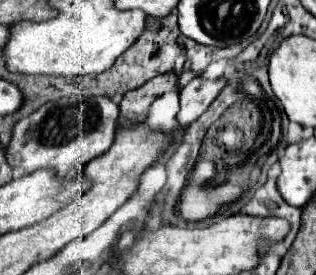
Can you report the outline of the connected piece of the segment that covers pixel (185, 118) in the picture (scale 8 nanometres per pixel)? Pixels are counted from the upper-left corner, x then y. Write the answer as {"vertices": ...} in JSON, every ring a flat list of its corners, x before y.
{"vertices":[[197,76,185,88,181,88,179,92,181,110,177,114,179,128,187,128,191,122,195,122,209,108,209,104,219,96,225,84,227,84,225,78,207,80,207,78]]}

